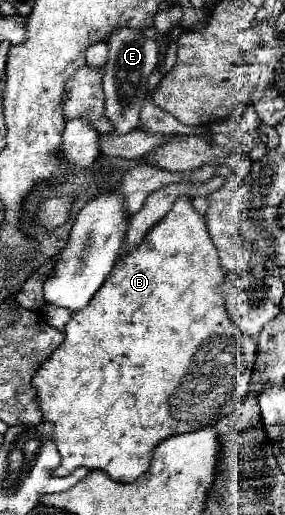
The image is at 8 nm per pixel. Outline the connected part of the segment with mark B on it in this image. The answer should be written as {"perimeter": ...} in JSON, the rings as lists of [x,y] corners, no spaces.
{"perimeter":[[[180,197],[174,203],[172,211],[148,231],[144,241],[134,251],[130,251],[118,265],[114,265],[112,273],[108,275],[104,285],[96,291],[96,297],[92,297],[88,307],[72,313],[70,321],[64,327],[64,335],[66,335],[64,343],[56,349],[56,353],[52,353],[52,357],[36,371],[36,375],[32,379],[32,385],[36,389],[36,399],[38,399],[38,405],[42,411],[42,421],[48,421],[54,425],[52,439],[56,441],[56,447],[62,457],[60,467],[56,467],[56,471],[52,471],[54,477],[64,477],[64,475],[70,475],[76,467],[86,467],[86,469],[100,469],[110,479],[114,479],[118,483],[134,483],[142,473],[148,471],[152,451],[160,441],[164,441],[172,435],[198,431],[202,427],[214,425],[220,417],[234,411],[234,407],[228,407],[228,405],[234,405],[248,395],[256,347],[252,343],[252,355],[242,353],[244,349],[240,343],[240,333],[232,325],[232,321],[228,319],[224,299],[216,291],[224,283],[226,277],[228,277],[228,273],[224,273],[224,269],[220,267],[218,251],[208,235],[204,217],[196,213],[196,209],[192,207],[192,201],[188,197]]]}

